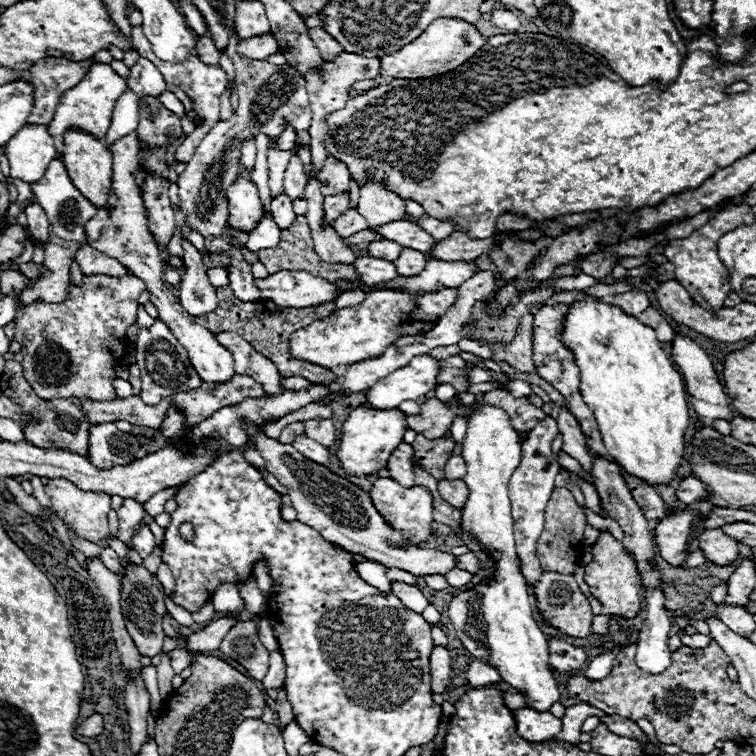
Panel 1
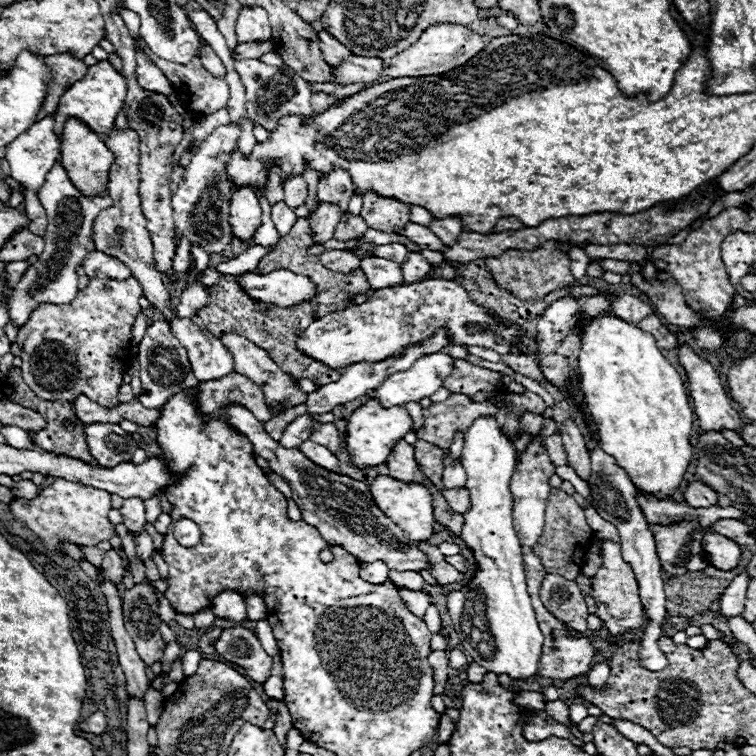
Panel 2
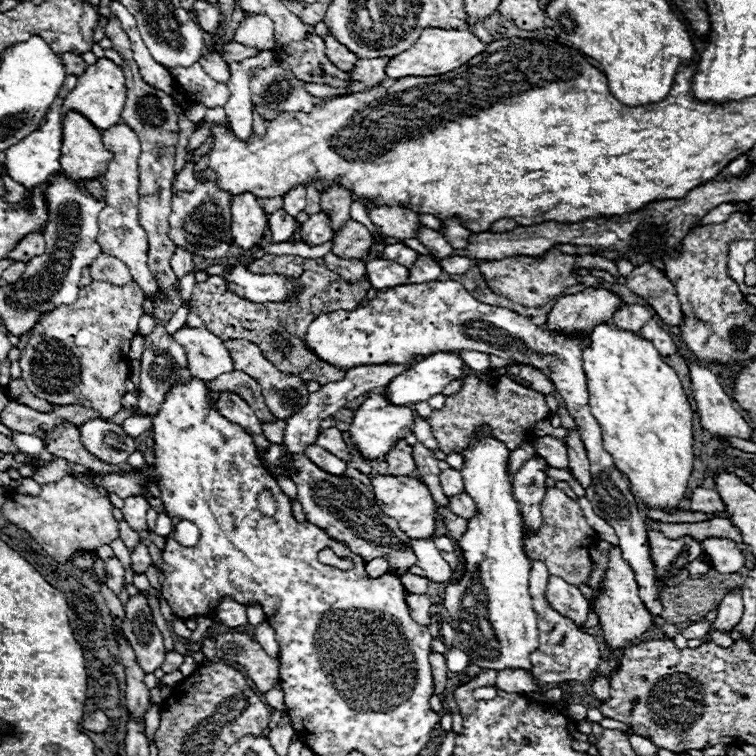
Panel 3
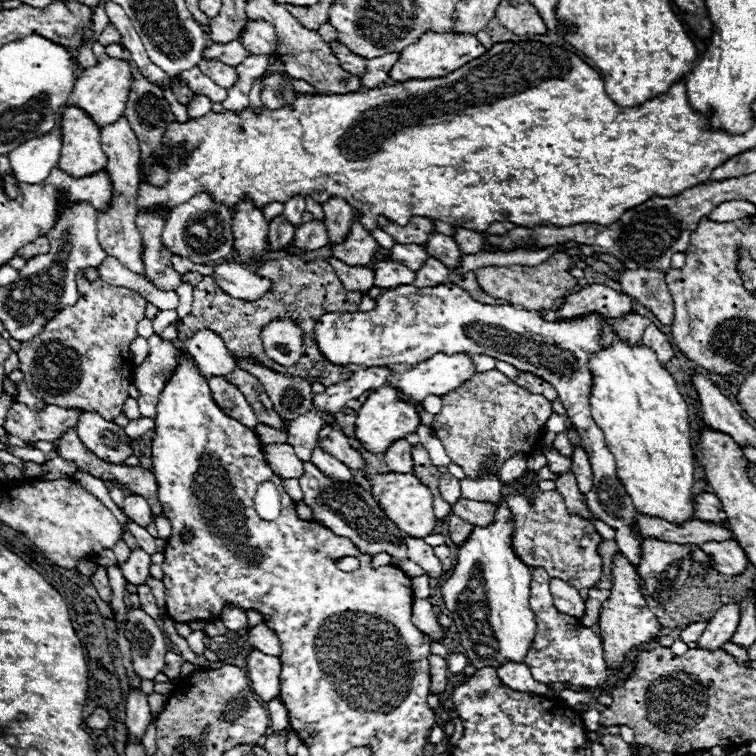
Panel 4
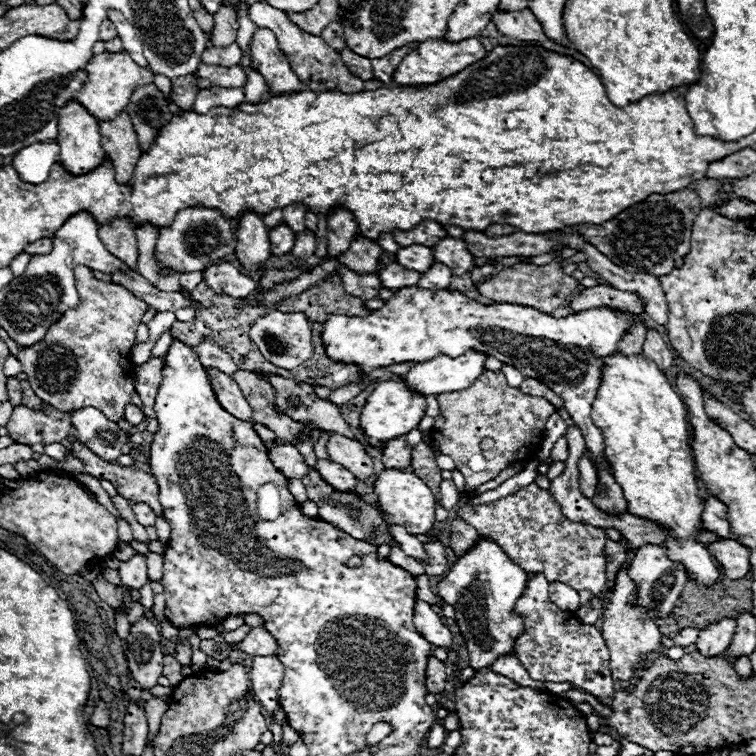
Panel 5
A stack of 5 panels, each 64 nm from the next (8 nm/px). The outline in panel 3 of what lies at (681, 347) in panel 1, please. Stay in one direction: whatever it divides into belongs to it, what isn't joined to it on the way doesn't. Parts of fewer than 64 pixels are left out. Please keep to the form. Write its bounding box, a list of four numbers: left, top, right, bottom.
[688,360,752,440]

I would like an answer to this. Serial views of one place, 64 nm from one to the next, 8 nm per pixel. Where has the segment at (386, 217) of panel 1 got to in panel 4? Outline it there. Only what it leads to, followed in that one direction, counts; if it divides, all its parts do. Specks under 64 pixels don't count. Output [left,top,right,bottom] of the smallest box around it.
[378,216,434,246]

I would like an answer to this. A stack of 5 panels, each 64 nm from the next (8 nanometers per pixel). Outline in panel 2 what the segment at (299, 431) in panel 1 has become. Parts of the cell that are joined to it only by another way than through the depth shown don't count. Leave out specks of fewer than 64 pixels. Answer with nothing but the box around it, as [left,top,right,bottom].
[279,414,314,448]

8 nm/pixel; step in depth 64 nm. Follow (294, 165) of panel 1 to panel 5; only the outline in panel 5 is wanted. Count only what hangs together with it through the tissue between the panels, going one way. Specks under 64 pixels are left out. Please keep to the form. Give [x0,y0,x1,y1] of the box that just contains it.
[282,204,306,234]

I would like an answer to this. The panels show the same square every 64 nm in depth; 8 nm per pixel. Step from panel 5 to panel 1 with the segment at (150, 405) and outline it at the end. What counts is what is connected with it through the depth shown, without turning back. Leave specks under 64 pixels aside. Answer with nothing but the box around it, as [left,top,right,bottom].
[136,320,202,406]

